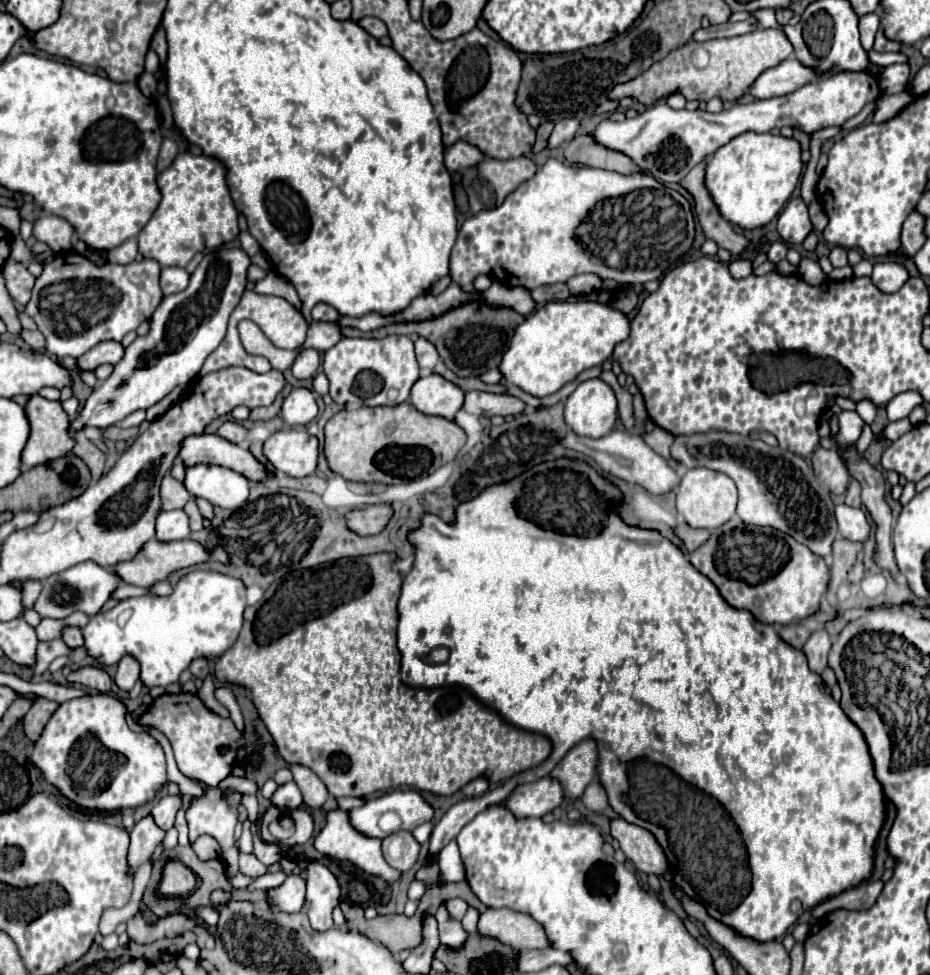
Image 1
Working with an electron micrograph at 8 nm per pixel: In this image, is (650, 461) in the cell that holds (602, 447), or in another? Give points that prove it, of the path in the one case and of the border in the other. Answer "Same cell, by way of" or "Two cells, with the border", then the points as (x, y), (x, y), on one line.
Same cell, by way of (626, 451)

